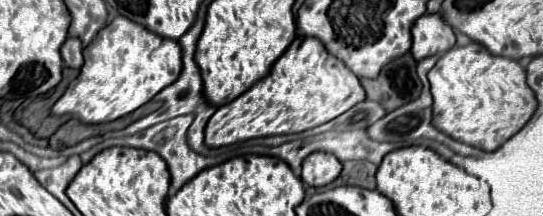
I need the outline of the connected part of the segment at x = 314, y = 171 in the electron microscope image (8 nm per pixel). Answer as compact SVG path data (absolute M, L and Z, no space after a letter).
M314 151L304 159L300 177L310 187L322 187L322 185L328 185L330 181L334 181L338 177L340 169L342 169L342 163L336 157L332 157L332 153Z

